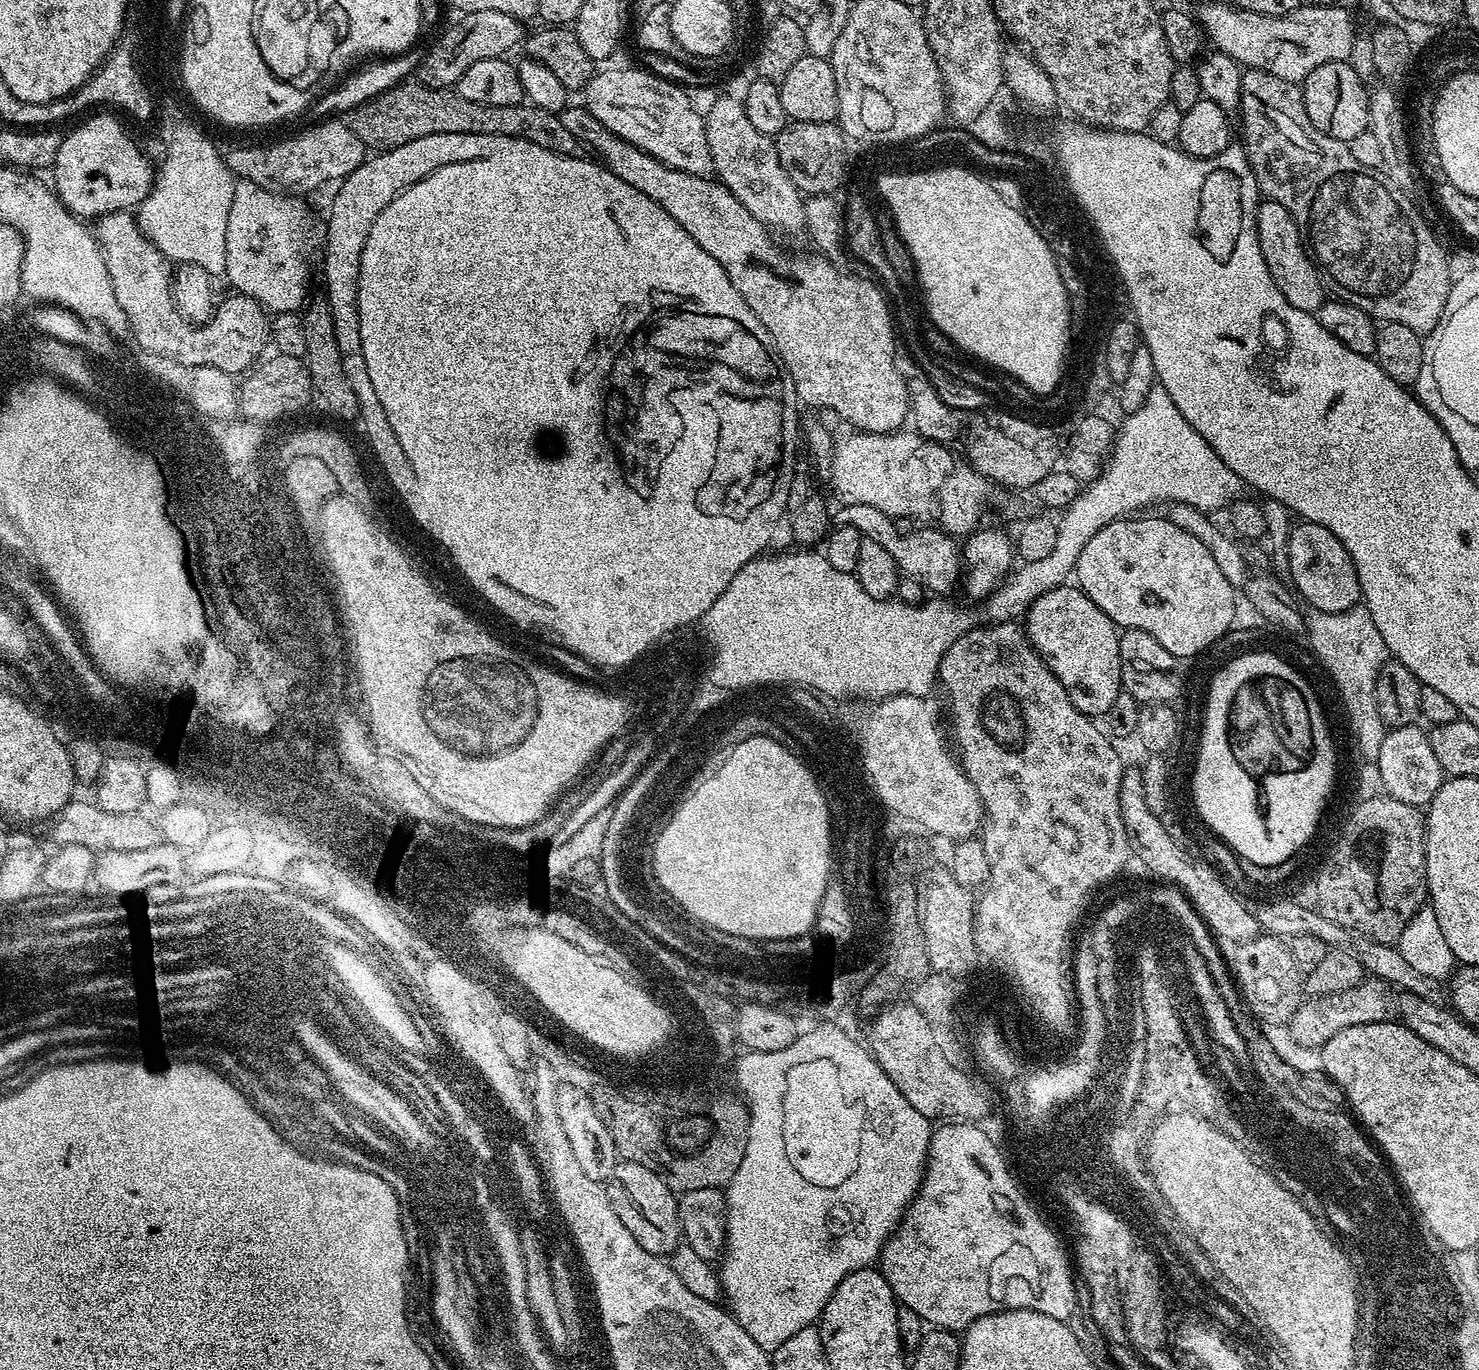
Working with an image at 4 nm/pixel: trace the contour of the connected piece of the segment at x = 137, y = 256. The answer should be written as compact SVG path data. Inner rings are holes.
M131 211L108 212L105 216L99 217L94 224L94 235L96 241L100 243L106 270L110 274L110 282L114 286L114 298L118 298L118 306L122 306L128 319L130 336L133 336L146 351L153 352L156 356L165 356L166 361L172 364L178 360L185 364L203 363L211 368L233 374L247 373L265 355L264 347L269 347L270 344L270 324L266 319L266 309L254 298L239 297L240 332L215 332L210 328L211 326L199 326L193 331L192 328L184 324L183 320L180 320L182 313L179 312L175 298L172 296L173 261L165 258L158 250L158 246L154 246L154 242L148 240L148 235L140 229L140 224Z

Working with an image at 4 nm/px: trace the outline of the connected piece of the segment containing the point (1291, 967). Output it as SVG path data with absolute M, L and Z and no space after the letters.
M1259 934L1233 943L1226 952L1226 965L1248 1011L1261 1025L1287 1024L1305 999L1305 977L1291 956L1289 945L1281 937Z

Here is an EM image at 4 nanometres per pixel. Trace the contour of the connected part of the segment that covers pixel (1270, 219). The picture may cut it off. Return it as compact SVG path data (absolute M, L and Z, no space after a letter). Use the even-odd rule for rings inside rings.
M1261 199L1260 207L1256 209L1256 233L1262 246L1262 258L1266 258L1266 270L1270 270L1270 278L1274 278L1278 290L1282 290L1282 298L1298 310L1319 313L1326 299L1326 284L1290 210L1277 200Z

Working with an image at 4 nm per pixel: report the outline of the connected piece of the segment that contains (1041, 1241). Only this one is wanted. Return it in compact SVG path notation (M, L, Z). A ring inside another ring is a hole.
M944 1122L939 1125L933 1131L932 1137L930 1138L930 1146L928 1147L928 1162L924 1165L924 1178L920 1182L920 1189L916 1192L916 1197L913 1198L912 1203L909 1204L908 1209L904 1211L903 1216L900 1218L899 1225L895 1232L892 1233L891 1236L888 1237L884 1242L884 1248L880 1252L880 1258L878 1261L878 1271L884 1275L886 1278L886 1282L890 1286L890 1290L894 1295L896 1295L897 1301L903 1307L909 1308L910 1310L914 1310L914 1314L918 1314L918 1318L925 1325L931 1326L932 1328L944 1328L948 1332L955 1332L957 1334L963 1333L964 1329L969 1328L973 1322L975 1322L978 1318L982 1318L986 1314L990 1314L991 1312L1002 1312L1005 1308L1013 1308L1014 1310L1034 1310L1038 1314L1050 1314L1050 1318L1058 1318L1059 1320L1068 1322L1073 1318L1072 1315L1076 1312L1076 1284L1072 1281L1072 1272L1074 1276L1074 1268L1070 1263L1068 1265L1068 1258L1070 1262L1070 1256L1064 1253L1064 1248L1060 1245L1060 1240L1058 1237L1052 1233L1052 1228L1047 1224L1046 1221L1043 1220L1042 1217L1036 1213L1036 1208L1031 1204L1030 1201L1024 1197L1024 1192L1019 1188L1017 1177L1013 1176L1012 1169L1006 1166L1006 1162L1004 1161L1004 1153L1002 1151L1001 1145L999 1143L992 1141L990 1138L991 1135L987 1131L983 1133L977 1132L977 1123L976 1122Z

